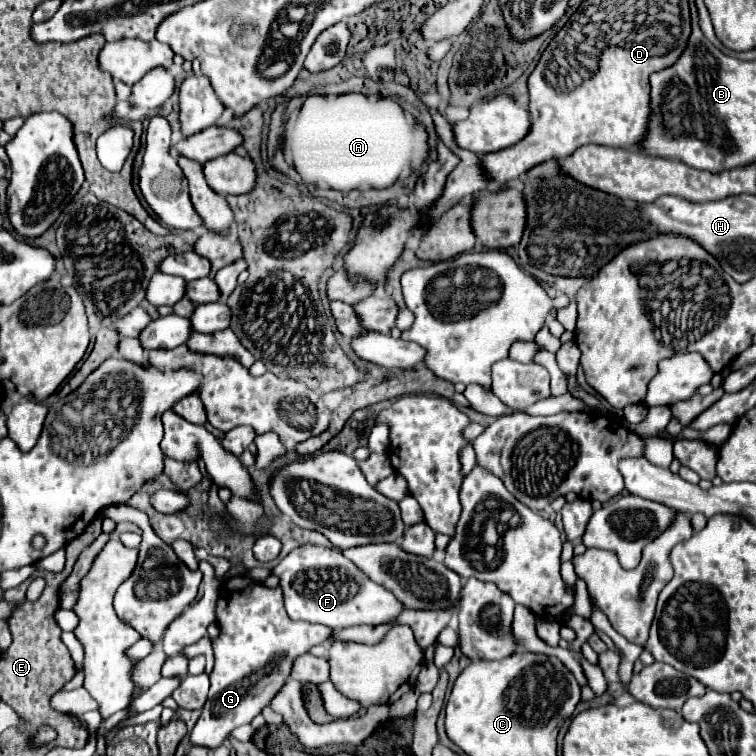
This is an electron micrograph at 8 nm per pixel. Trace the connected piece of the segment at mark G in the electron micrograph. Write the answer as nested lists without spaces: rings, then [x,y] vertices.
[[[232,576],[222,584],[222,592],[216,604],[216,624],[220,628],[220,634],[212,640],[216,664],[210,674],[210,694],[196,726],[190,732],[190,744],[200,744],[206,748],[218,748],[234,728],[248,724],[254,716],[258,716],[262,708],[270,704],[284,680],[290,676],[290,666],[294,658],[306,654],[316,644],[328,642],[332,634],[328,626],[290,620],[284,610],[282,588],[268,588],[248,576]]]

